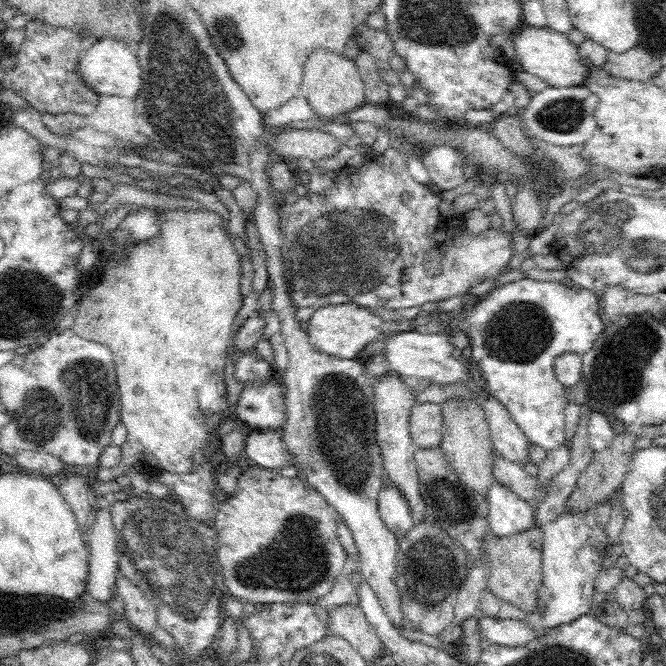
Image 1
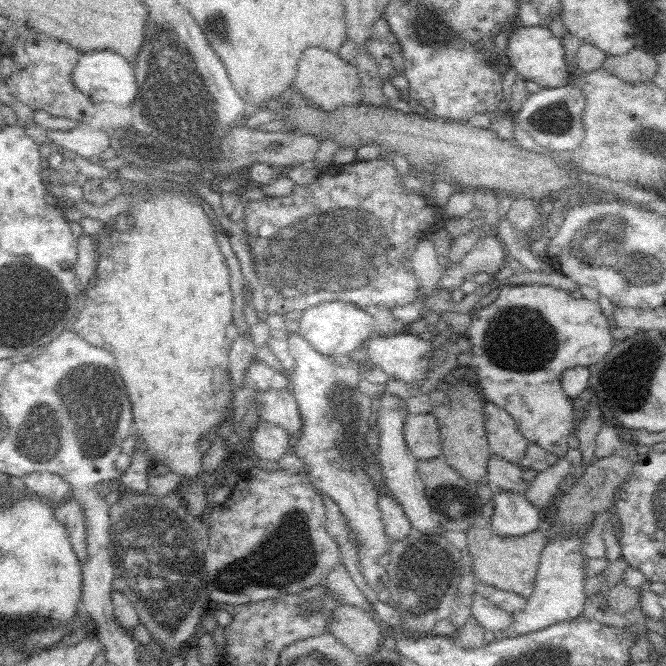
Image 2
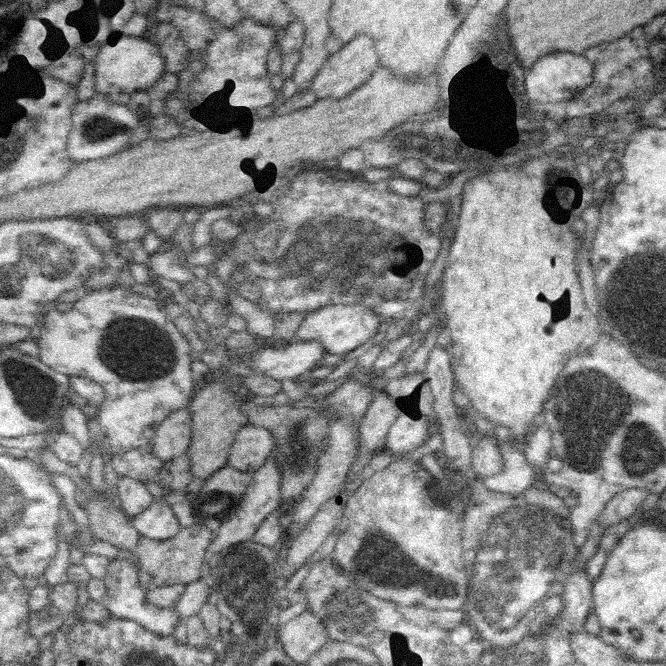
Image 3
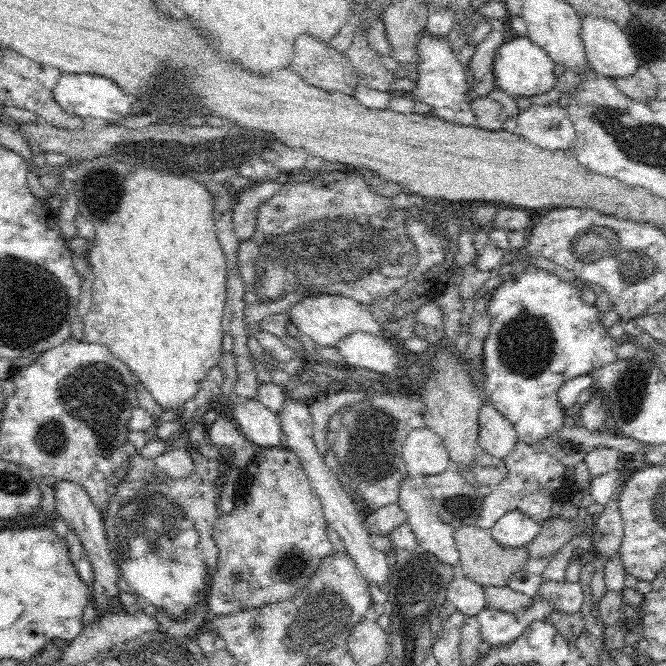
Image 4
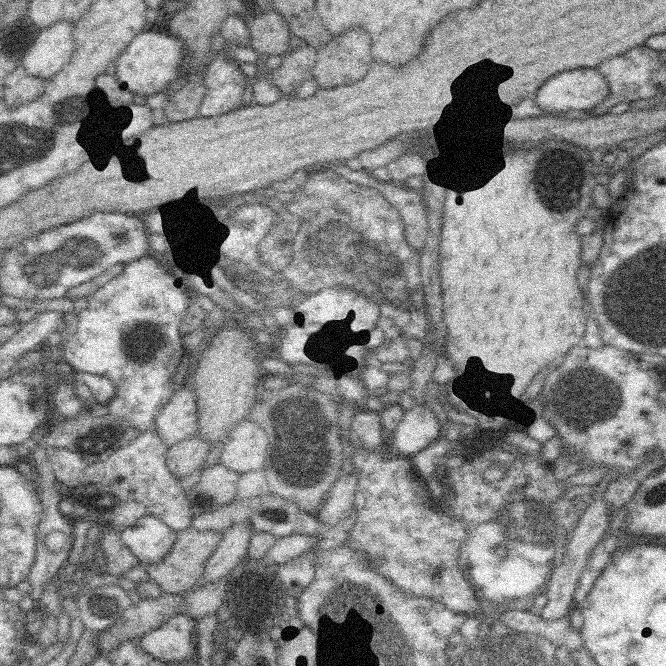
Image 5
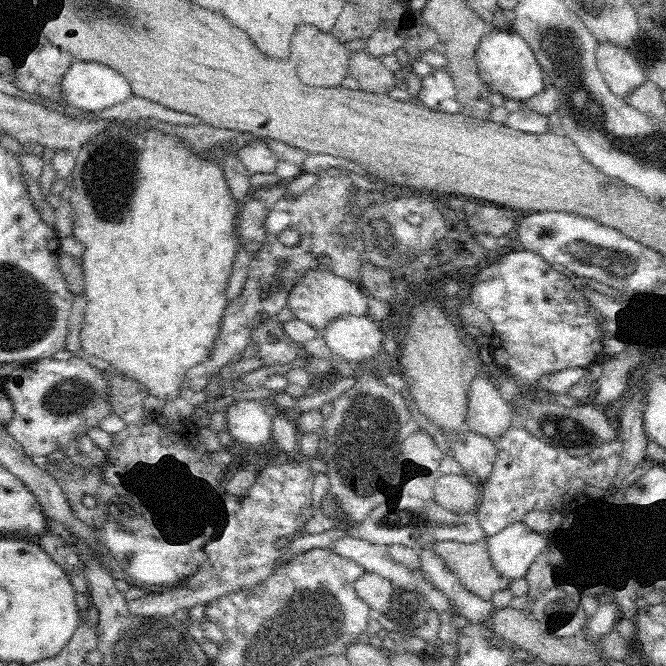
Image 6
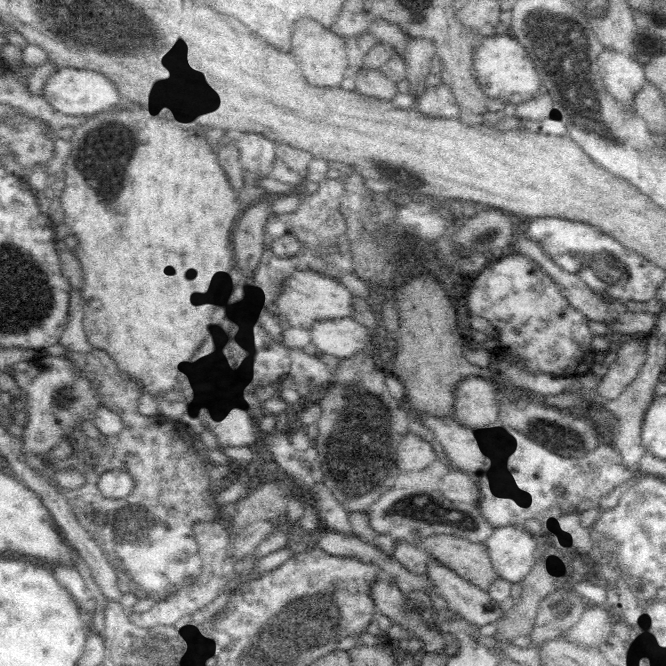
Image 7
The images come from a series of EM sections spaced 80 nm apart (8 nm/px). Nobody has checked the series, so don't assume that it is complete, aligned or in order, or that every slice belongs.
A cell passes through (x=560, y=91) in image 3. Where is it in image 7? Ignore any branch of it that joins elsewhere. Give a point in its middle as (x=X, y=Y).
(x=78, y=92)

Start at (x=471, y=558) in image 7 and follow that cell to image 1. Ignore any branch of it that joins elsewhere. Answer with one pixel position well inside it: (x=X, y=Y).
(x=516, y=565)

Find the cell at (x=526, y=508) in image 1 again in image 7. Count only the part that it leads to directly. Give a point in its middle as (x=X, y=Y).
(x=514, y=551)

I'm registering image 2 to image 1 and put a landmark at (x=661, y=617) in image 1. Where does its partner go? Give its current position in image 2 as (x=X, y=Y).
(x=660, y=611)

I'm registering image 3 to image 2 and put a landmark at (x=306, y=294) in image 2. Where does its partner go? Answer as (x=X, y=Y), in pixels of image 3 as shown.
(x=367, y=298)

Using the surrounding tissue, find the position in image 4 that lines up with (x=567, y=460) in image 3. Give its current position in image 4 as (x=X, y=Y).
(x=121, y=445)

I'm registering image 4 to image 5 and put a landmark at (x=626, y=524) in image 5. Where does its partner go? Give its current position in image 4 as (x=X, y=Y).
(x=46, y=517)

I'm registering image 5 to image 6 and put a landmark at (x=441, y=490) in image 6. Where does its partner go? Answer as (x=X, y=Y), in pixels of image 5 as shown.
(x=226, y=484)

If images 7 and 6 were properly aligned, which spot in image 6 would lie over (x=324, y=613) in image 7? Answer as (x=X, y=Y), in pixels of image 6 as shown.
(x=325, y=616)

